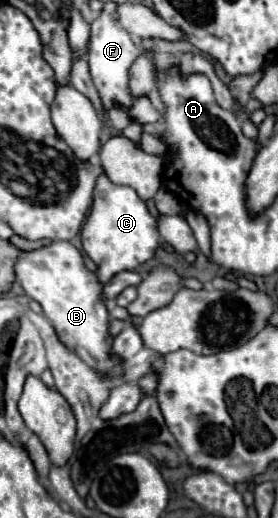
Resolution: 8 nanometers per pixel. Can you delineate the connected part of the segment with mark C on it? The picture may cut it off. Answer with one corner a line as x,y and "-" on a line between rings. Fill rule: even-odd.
101,175
93,191
91,213
81,229
81,241
83,251
97,265
97,279
105,285
113,275
133,271
141,263
149,261
159,247
161,237
157,231
157,219
149,215
145,201
141,201
131,187
113,185
105,175

